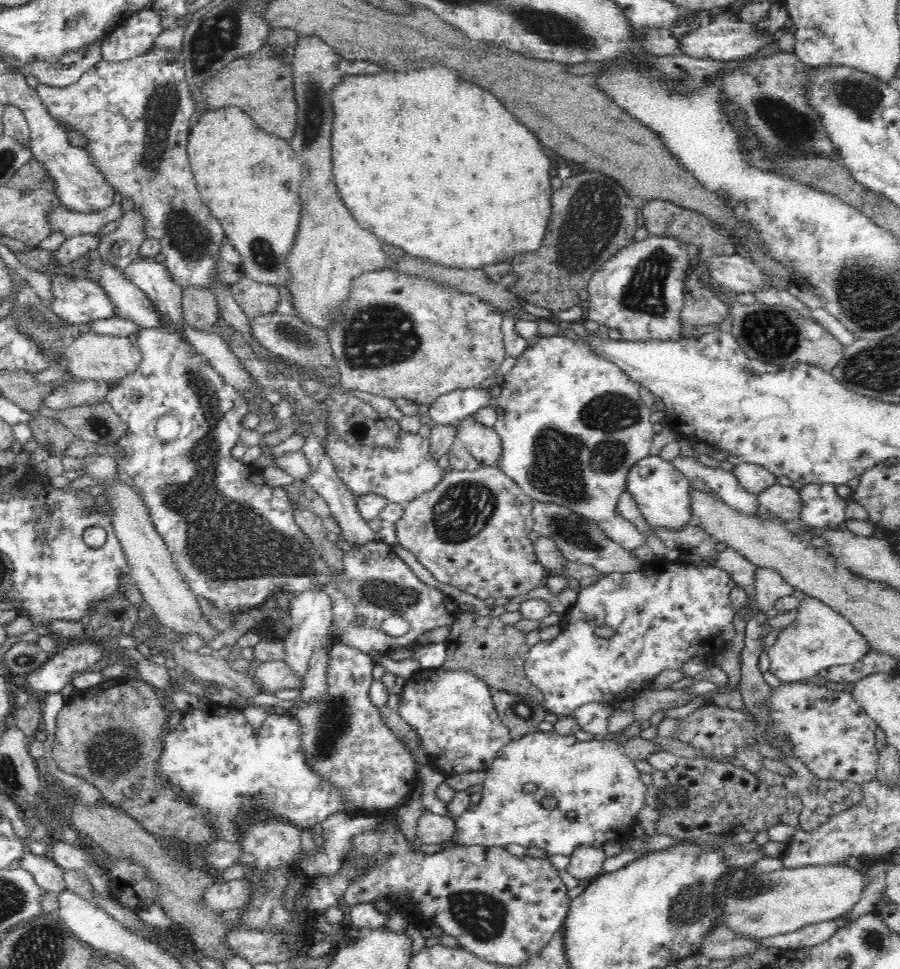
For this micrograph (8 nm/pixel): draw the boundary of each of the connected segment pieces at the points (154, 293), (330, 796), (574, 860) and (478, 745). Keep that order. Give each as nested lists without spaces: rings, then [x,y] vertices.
[[[139,256],[123,270],[132,285],[141,288],[154,302],[154,306],[171,322],[183,318],[182,287],[173,279],[168,265],[158,262],[155,256]]]
[[[216,701],[202,709],[186,712],[181,721],[169,727],[165,738],[164,752],[159,760],[161,774],[169,778],[196,804],[207,812],[213,812],[213,824],[219,828],[219,841],[207,845],[205,858],[214,871],[228,869],[230,865],[240,863],[244,854],[243,832],[256,823],[278,821],[288,823],[300,830],[311,828],[326,820],[327,816],[342,808],[338,791],[326,787],[322,779],[308,769],[304,753],[300,749],[300,727],[288,715],[275,715],[270,712],[260,728],[254,728],[246,721],[242,709],[236,706],[223,706]]]
[[[580,847],[572,853],[570,862],[566,871],[570,873],[572,878],[576,880],[594,880],[606,874],[604,862],[606,862],[606,854],[602,848]]]
[[[440,667],[416,672],[400,693],[399,715],[417,731],[422,742],[420,747],[429,755],[430,764],[438,767],[446,777],[474,770],[485,771],[498,751],[512,741],[508,727],[500,720],[493,699],[493,688],[470,671]]]

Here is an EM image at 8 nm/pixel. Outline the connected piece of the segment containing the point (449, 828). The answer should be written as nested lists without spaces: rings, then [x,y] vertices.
[[[425,812],[416,824],[416,840],[419,844],[444,844],[452,838],[455,819],[440,814]]]

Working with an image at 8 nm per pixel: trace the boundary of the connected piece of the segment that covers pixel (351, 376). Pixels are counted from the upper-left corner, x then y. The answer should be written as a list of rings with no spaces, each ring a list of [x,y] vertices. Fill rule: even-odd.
[[[388,268],[352,276],[352,278],[350,278],[348,296],[344,296],[344,300],[326,316],[328,324],[326,324],[325,330],[328,333],[333,353],[339,364],[338,371],[341,376],[340,386],[377,394],[377,396],[390,398],[392,400],[405,398],[412,401],[412,403],[417,406],[421,404],[429,404],[432,406],[436,400],[440,399],[440,396],[444,396],[445,394],[459,389],[476,388],[476,386],[482,384],[488,376],[492,376],[492,374],[498,372],[498,367],[507,357],[503,332],[501,331],[502,315],[503,313],[496,307],[481,303],[476,297],[462,295],[456,293],[456,291],[452,291],[452,289],[444,289],[444,287],[434,285],[434,283],[430,281],[410,275],[404,275],[392,270],[392,268]]]

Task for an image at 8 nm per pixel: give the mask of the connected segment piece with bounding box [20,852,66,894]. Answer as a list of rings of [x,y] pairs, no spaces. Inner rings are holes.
[[[28,852],[20,859],[20,867],[30,871],[42,889],[59,894],[66,891],[63,870],[51,858]]]

